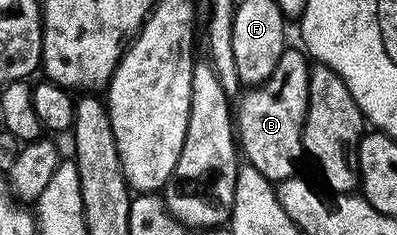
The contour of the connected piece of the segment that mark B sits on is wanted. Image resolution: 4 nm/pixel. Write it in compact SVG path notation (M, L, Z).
M285 49L274 73L259 85L245 90L234 107L234 131L247 162L267 179L293 178L292 166L304 150L304 118L308 108L309 60L303 50Z

